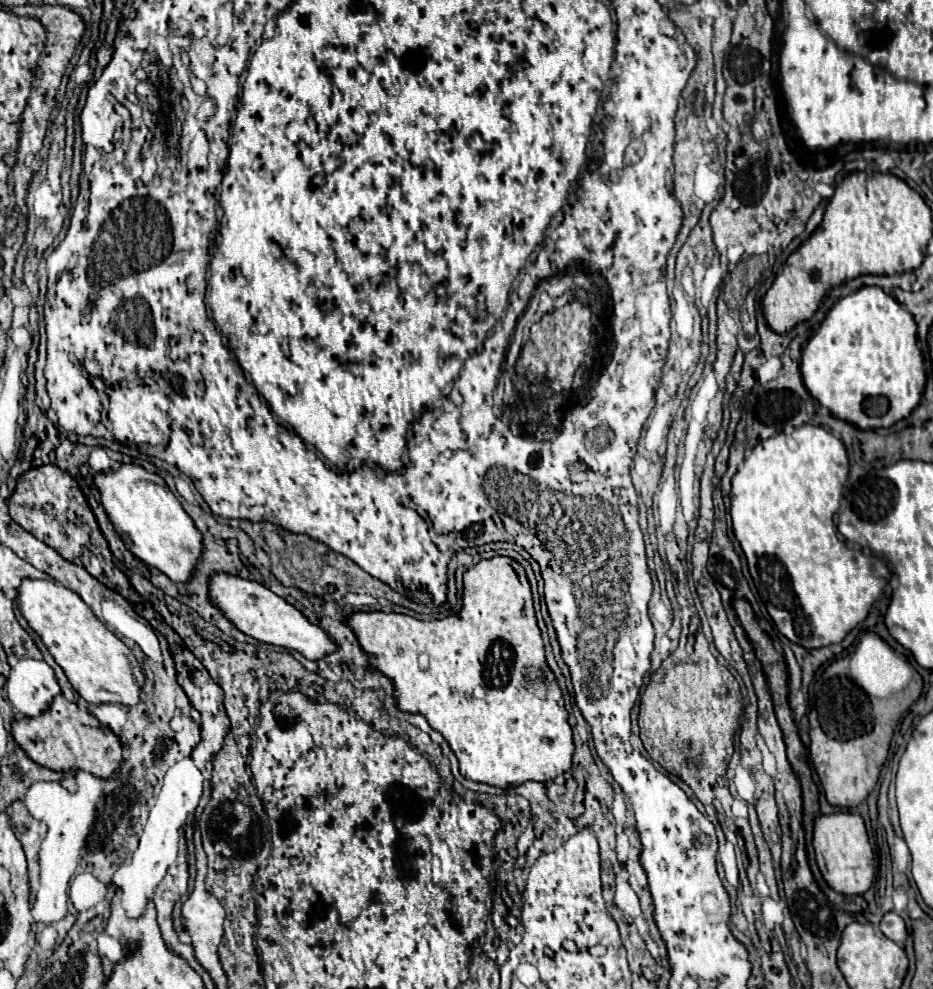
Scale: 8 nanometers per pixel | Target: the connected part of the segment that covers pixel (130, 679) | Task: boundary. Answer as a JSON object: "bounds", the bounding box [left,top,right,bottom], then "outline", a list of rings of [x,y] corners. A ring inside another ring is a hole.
{"bounds":[18,579,144,707],"outline":[[[24,579],[18,589],[18,603],[20,613],[40,635],[80,697],[92,705],[122,703],[132,707],[140,701],[144,675],[138,659],[102,621],[94,617],[80,595],[54,581]]]}

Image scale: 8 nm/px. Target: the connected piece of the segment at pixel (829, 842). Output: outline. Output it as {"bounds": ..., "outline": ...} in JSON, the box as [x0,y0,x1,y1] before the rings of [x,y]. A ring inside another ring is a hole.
{"bounds":[814,811,874,895],"outline":[[[838,811],[832,815],[820,815],[814,823],[814,851],[818,867],[828,885],[844,895],[862,895],[874,881],[874,851],[868,841],[864,819],[858,813]]]}

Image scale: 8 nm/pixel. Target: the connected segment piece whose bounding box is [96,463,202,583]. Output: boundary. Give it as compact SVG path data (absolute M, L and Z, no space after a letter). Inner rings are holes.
M130 463L108 473L98 473L96 485L102 493L102 505L126 547L148 567L166 573L174 583L188 583L202 559L202 533L166 481Z

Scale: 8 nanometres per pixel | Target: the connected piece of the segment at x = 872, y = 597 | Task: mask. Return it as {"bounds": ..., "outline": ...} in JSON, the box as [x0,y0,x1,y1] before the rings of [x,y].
{"bounds":[729,423,890,649],"outline":[[[810,423],[794,428],[792,433],[778,433],[760,441],[732,477],[729,494],[732,527],[742,551],[746,553],[750,575],[778,631],[806,649],[840,643],[848,631],[866,619],[870,607],[881,597],[890,578],[887,566],[879,558],[859,552],[858,561],[857,552],[838,537],[834,513],[840,507],[846,479],[848,455],[844,443],[824,426]]]}

